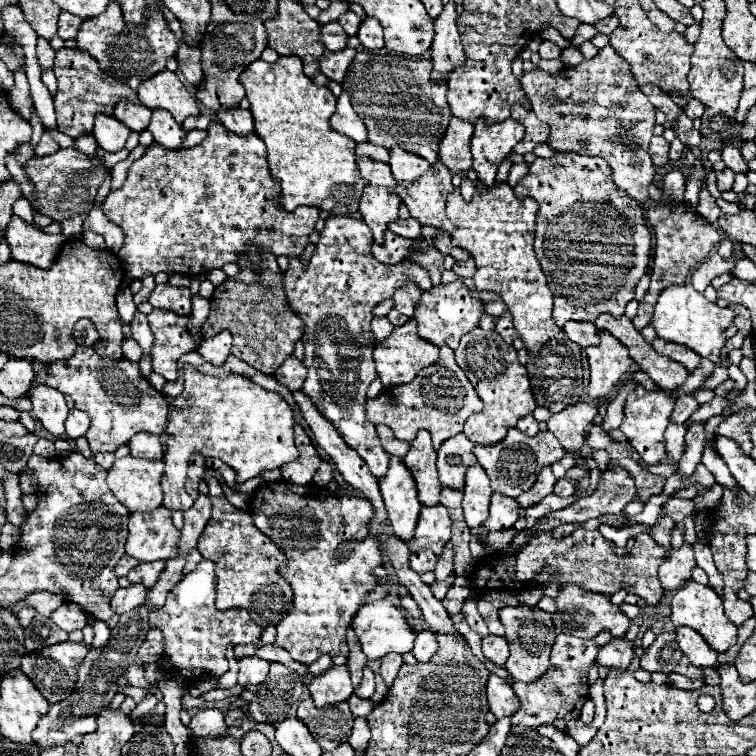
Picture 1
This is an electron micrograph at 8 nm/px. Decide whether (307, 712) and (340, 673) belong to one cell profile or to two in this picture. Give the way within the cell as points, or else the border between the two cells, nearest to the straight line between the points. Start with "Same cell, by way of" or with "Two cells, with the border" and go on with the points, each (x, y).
Two cells, with the border (311, 698), (313, 699), (313, 702), (316, 704), (316, 707), (319, 708), (328, 705), (333, 705), (336, 703), (341, 703), (342, 701), (347, 701)

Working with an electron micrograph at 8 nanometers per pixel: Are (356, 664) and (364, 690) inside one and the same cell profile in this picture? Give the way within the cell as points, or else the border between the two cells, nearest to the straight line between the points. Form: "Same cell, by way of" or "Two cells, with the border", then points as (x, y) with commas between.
Two cells, with the border (355, 688), (358, 687), (360, 681), (362, 681), (362, 671), (366, 666)

